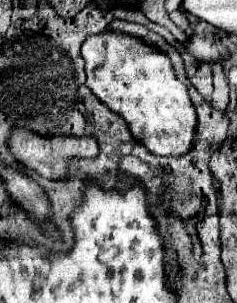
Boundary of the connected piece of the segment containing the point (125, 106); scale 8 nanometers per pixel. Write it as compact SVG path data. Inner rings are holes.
M113 31L87 37L81 47L81 55L85 59L87 87L113 113L127 121L133 137L153 155L179 157L191 151L197 113L189 99L187 87L175 77L167 55L141 39Z

